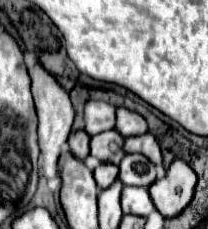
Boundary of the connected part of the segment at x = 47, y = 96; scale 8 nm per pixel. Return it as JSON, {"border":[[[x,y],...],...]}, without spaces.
{"border":[[[35,63],[29,69],[31,77],[31,93],[35,99],[37,115],[39,115],[39,147],[43,153],[43,175],[45,177],[57,177],[57,159],[63,151],[63,145],[67,145],[67,137],[71,133],[73,125],[73,105],[69,101],[67,91],[57,83],[57,79],[45,69],[43,63]]]}

